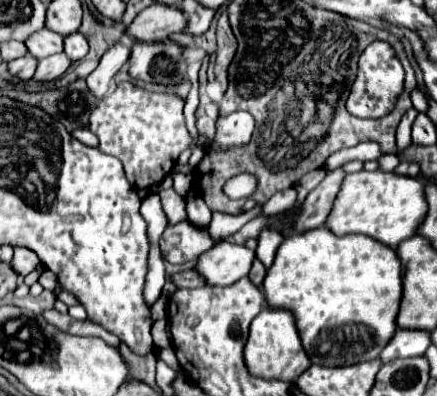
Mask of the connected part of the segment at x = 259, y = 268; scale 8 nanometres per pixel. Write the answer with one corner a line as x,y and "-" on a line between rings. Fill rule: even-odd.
256,258
254,260
254,264
252,264
252,270
250,270
250,274
248,274
248,278
254,282
254,284
262,284
262,280
264,280
264,274
266,274
266,268
264,268
264,264

